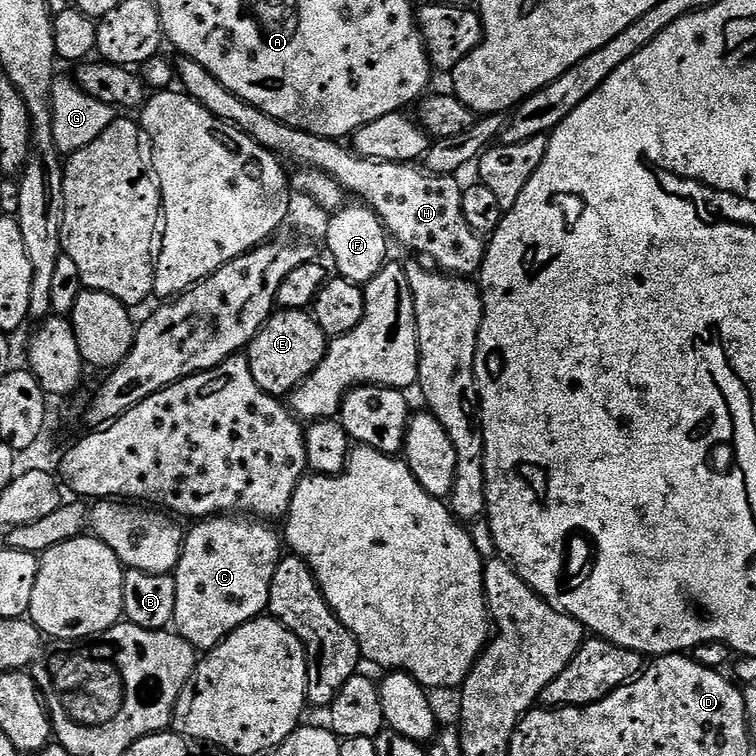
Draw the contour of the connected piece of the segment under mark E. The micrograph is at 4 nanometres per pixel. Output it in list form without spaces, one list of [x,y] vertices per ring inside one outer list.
[[[280,308],[273,311],[268,320],[256,331],[256,337],[246,349],[250,374],[254,374],[254,382],[269,396],[277,398],[287,397],[299,384],[322,362],[322,358],[328,349],[329,337],[318,326],[318,322],[312,316],[311,311],[301,310],[299,308]]]

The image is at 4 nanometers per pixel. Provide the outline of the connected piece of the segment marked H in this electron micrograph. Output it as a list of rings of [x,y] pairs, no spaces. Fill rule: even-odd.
[[[180,54],[175,57],[174,76],[179,87],[203,108],[210,110],[210,114],[222,122],[233,124],[263,148],[269,148],[285,161],[301,160],[301,165],[330,174],[330,178],[343,186],[345,193],[352,195],[353,192],[356,195],[353,197],[375,210],[376,217],[383,222],[395,243],[397,240],[429,256],[433,260],[431,263],[441,272],[465,278],[475,277],[479,273],[480,265],[484,262],[486,240],[474,230],[474,226],[470,226],[470,222],[466,222],[466,214],[462,214],[464,188],[456,181],[455,175],[431,172],[428,167],[416,162],[399,164],[366,158],[352,151],[347,143],[283,124],[281,120],[270,118],[270,114],[258,110],[258,106],[238,98],[238,94],[226,90],[226,86],[222,86],[222,82],[218,82],[218,78],[214,78],[214,74],[202,66],[202,62],[194,62],[194,58],[189,56]]]

